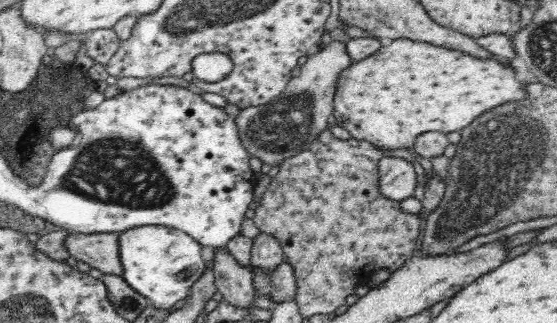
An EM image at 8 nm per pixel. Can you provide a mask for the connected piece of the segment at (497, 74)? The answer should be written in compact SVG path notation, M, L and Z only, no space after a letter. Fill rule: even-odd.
M397 39L389 47L381 47L375 55L353 63L339 73L333 101L336 125L347 129L355 139L371 141L381 149L408 149L414 147L415 137L427 131L451 133L467 127L479 115L491 111L505 101L527 99L525 82L517 81L517 73L497 59L477 59L453 49L441 49L423 41Z

